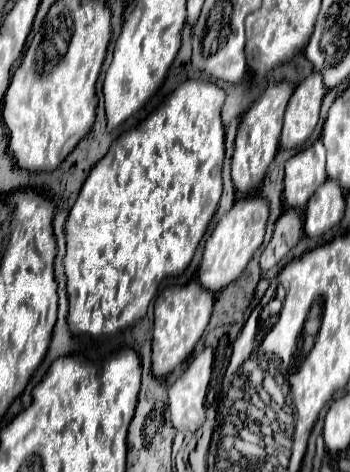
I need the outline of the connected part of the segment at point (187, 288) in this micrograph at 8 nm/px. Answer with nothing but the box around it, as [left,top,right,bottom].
[151,281,215,379]

